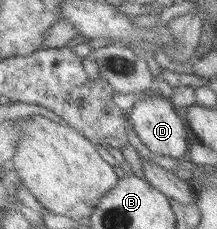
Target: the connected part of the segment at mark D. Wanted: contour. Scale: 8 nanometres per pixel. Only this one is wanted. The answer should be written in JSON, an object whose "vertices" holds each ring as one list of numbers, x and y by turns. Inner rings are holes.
{"vertices":[[146,96,143,100,136,101,128,115,130,128,135,132,137,139,155,155,164,155,175,160,180,159,187,151,187,133,183,121,175,114,169,100,163,96]]}

